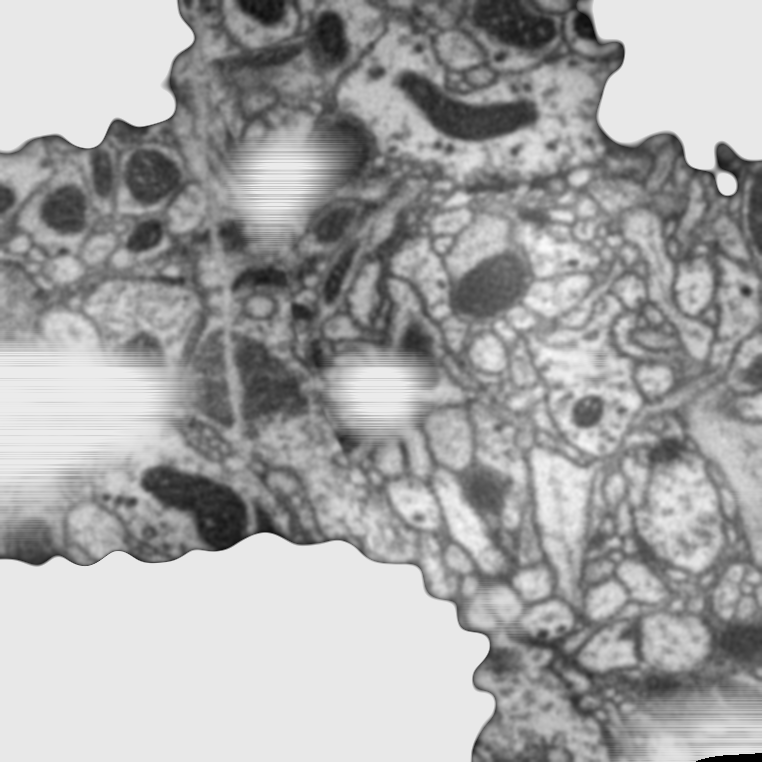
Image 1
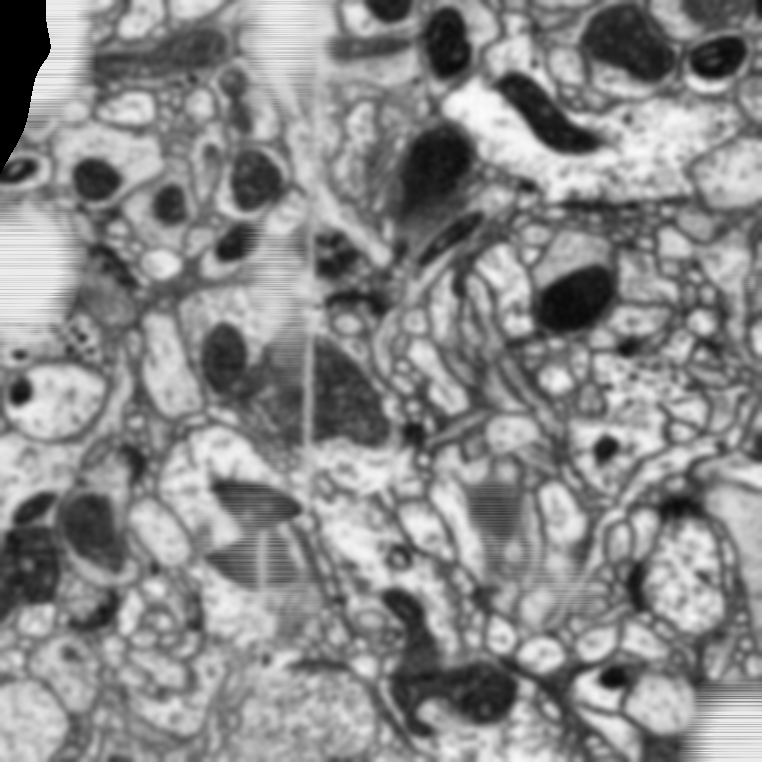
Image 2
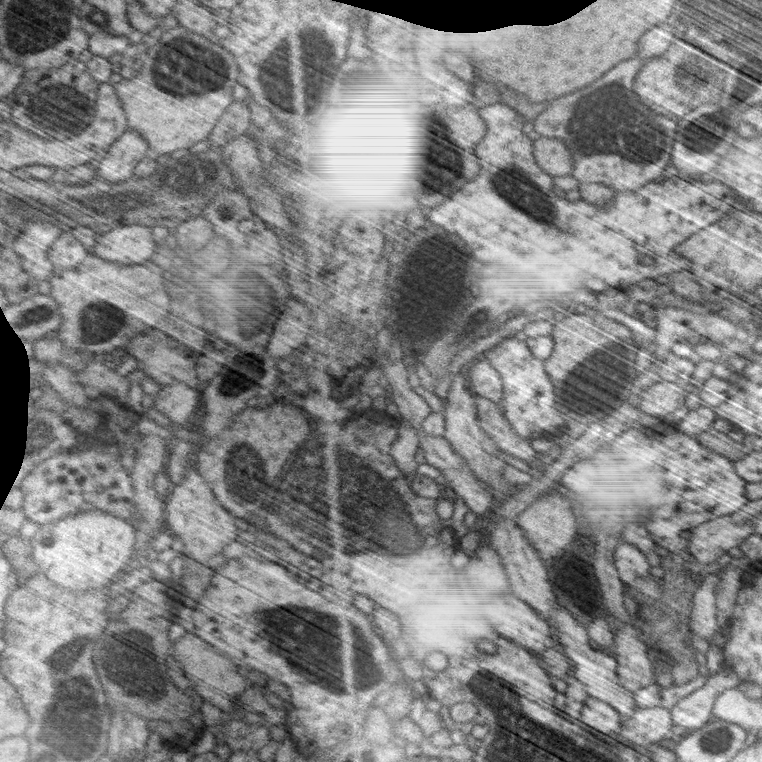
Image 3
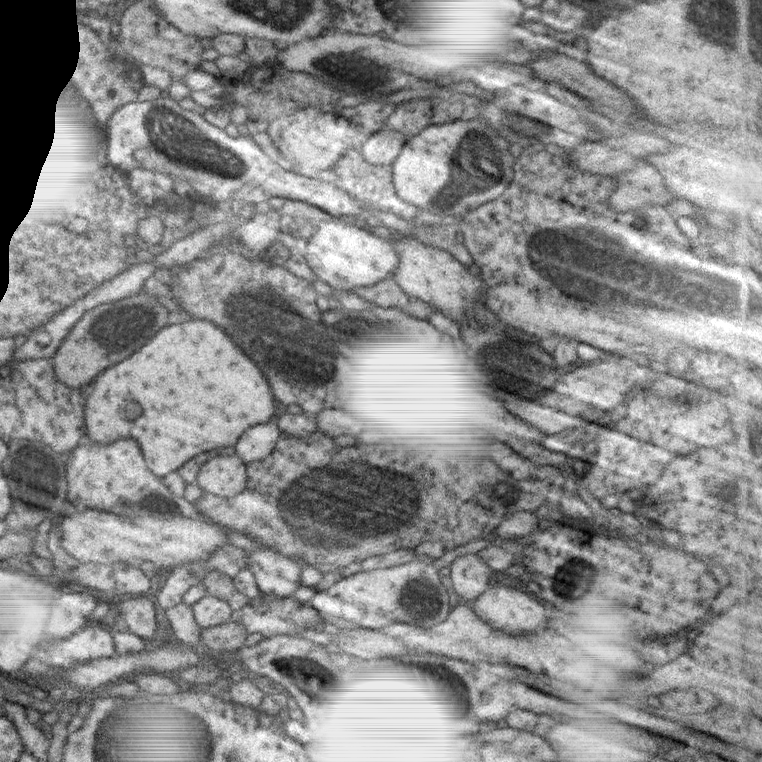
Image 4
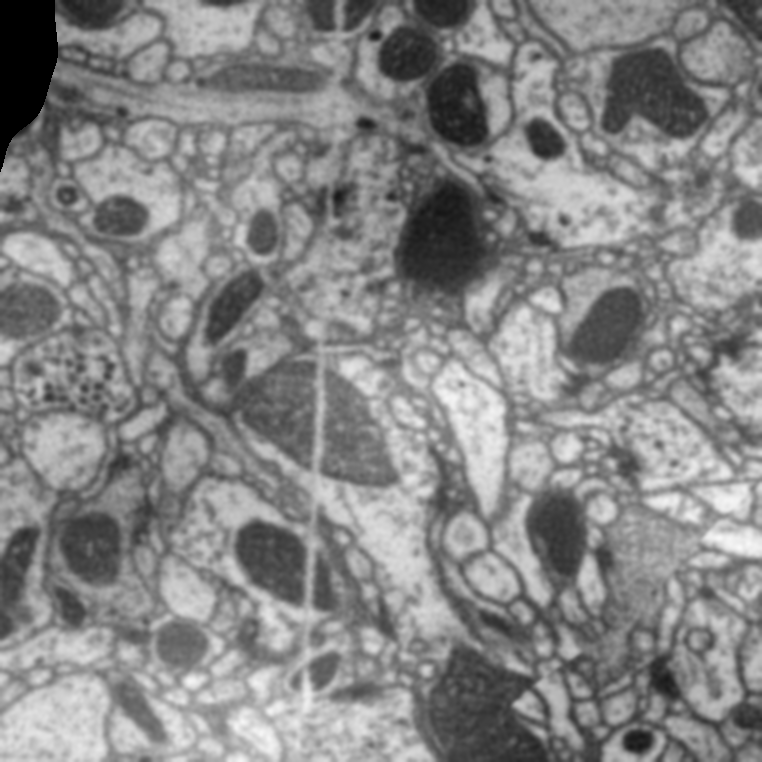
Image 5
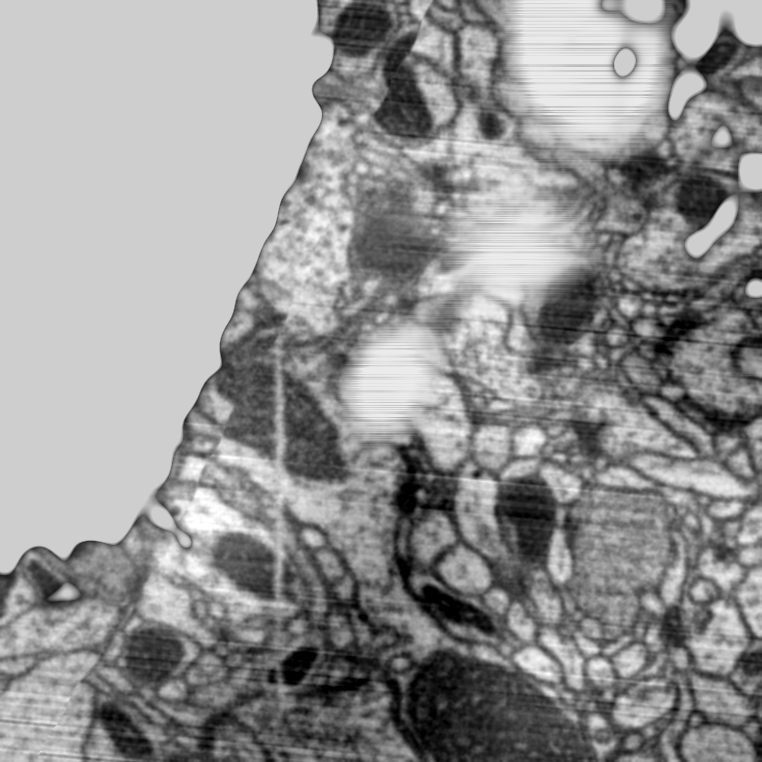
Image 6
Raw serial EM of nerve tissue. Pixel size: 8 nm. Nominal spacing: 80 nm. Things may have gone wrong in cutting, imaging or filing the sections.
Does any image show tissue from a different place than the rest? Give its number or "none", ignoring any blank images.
4

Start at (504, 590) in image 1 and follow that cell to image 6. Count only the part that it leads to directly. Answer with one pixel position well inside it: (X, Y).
(535, 661)

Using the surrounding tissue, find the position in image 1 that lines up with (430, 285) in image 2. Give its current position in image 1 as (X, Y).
(351, 287)

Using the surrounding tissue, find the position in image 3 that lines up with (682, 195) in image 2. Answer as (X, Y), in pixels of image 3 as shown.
(684, 272)

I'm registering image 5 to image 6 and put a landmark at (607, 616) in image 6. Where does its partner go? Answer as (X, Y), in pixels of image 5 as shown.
(601, 661)

